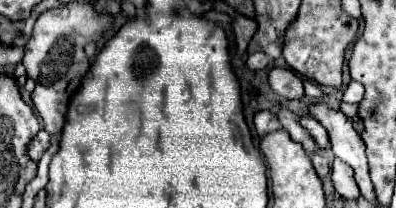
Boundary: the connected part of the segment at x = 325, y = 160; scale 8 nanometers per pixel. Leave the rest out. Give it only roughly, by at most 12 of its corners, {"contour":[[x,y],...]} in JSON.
{"contour":[[320,151],[312,155],[312,165],[320,177],[330,173],[334,155]]}

